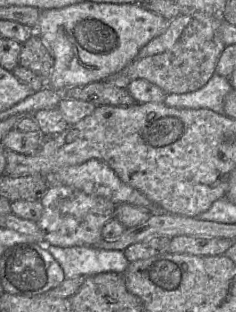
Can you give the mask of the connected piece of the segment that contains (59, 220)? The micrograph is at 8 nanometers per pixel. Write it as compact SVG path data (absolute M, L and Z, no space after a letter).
M52 184L40 200L43 213L38 222L39 229L44 235L45 246L93 247L103 240L102 229L115 217L117 205L102 197L87 195L73 187Z

